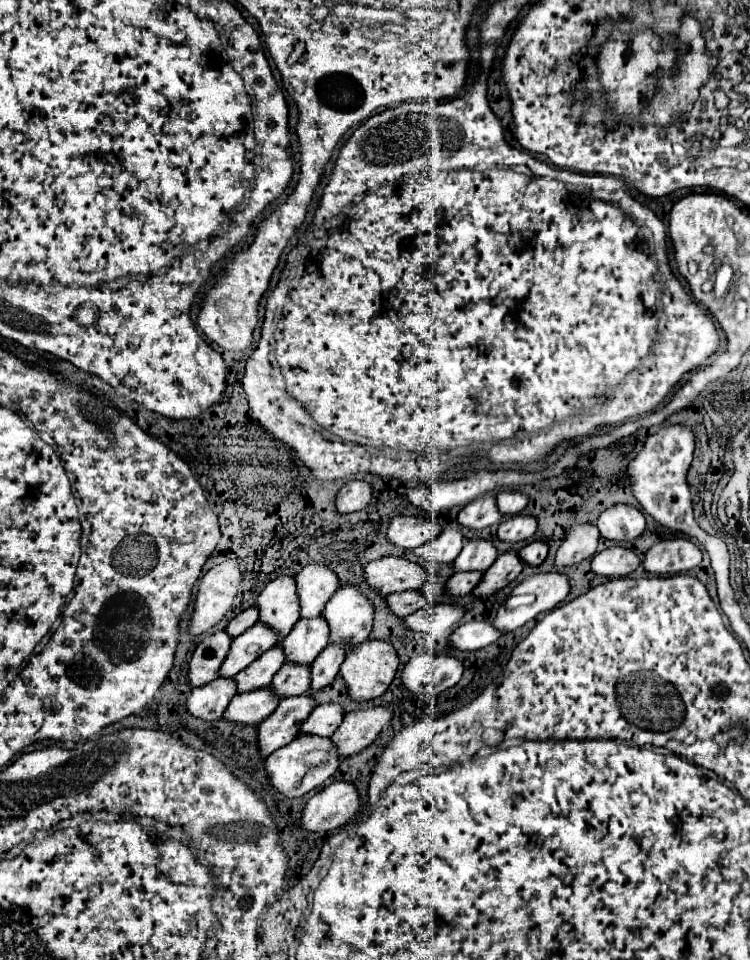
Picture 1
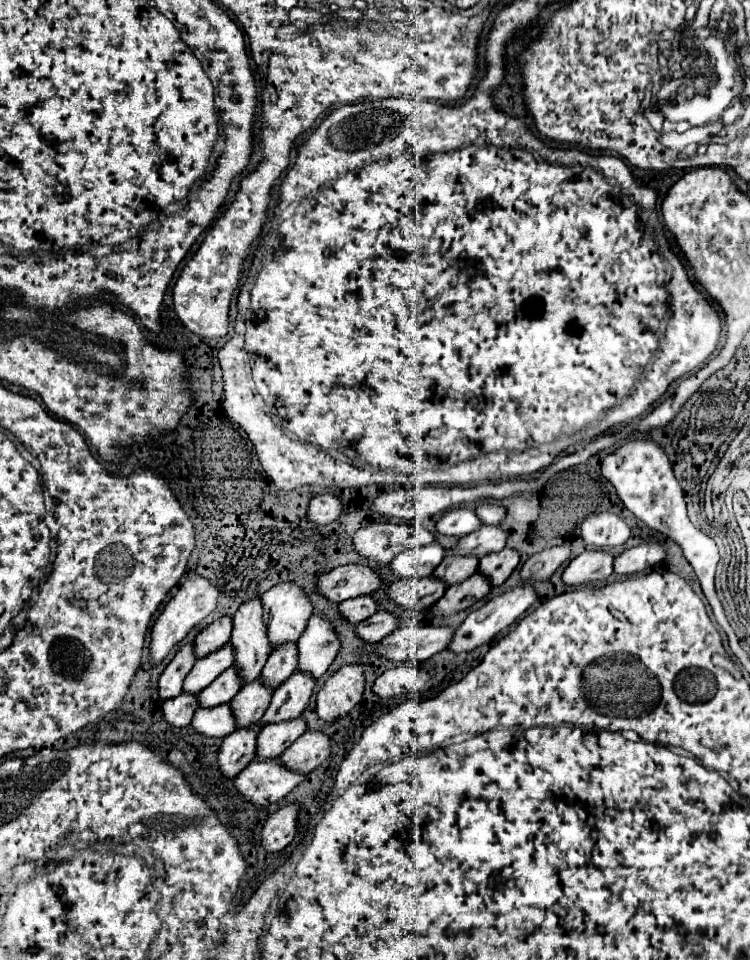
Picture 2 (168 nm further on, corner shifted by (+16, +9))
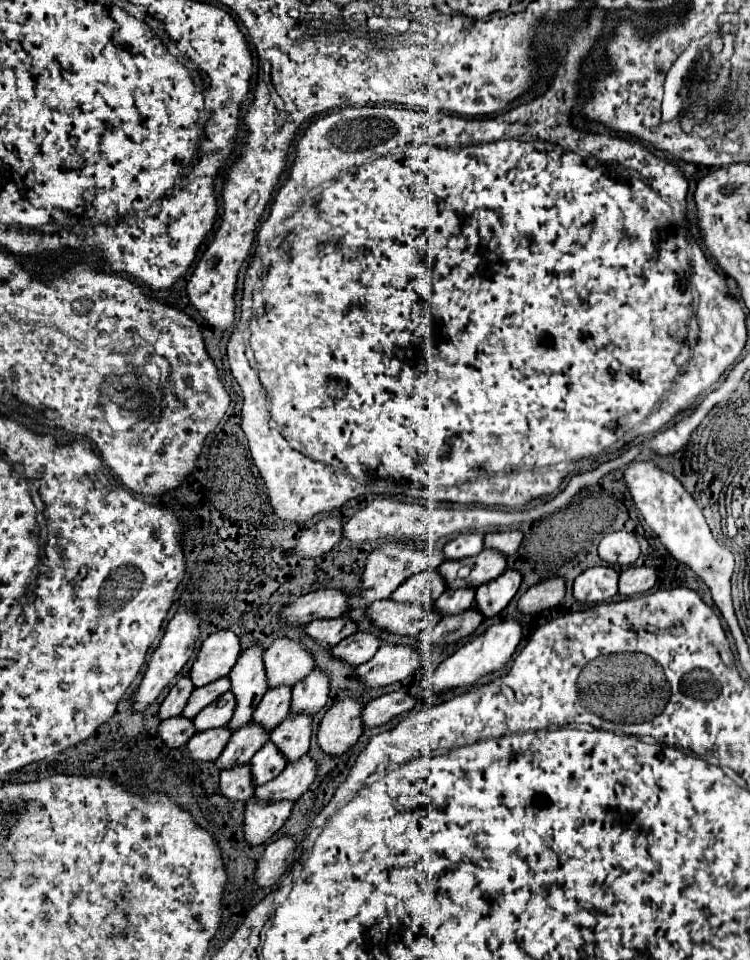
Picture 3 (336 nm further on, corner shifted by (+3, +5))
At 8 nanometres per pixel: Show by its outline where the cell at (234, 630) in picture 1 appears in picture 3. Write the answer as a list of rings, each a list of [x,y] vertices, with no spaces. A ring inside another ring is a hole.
[[[219,630],[205,638],[201,650],[191,666],[189,678],[195,688],[215,682],[231,672],[237,656],[241,654],[239,636],[231,630]]]

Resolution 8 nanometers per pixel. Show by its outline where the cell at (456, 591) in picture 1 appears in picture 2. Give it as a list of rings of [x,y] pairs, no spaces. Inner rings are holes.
[[[434,576],[426,578],[408,578],[398,580],[388,588],[390,598],[408,610],[424,610],[436,604],[436,600],[444,594],[446,584],[442,580],[436,580]]]

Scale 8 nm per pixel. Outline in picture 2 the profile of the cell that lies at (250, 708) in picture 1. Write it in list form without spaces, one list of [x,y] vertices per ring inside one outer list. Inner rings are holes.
[[[220,704],[220,708],[198,708],[194,712],[192,726],[200,734],[224,738],[236,728],[236,720],[232,720],[232,710],[228,704]]]

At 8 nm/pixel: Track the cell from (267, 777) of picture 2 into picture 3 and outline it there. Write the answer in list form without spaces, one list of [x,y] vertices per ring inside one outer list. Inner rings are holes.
[[[253,800],[245,806],[245,824],[243,824],[243,840],[249,846],[259,846],[267,842],[289,818],[293,802],[273,802],[273,804],[255,804]]]

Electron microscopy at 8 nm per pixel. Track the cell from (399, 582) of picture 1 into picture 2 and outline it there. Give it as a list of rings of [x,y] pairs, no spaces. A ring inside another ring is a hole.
[[[344,564],[318,578],[320,594],[334,602],[372,594],[380,584],[380,572],[366,564]]]

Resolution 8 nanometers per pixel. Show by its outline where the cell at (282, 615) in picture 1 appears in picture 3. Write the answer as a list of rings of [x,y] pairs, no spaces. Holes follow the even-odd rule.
[[[251,646],[249,650],[241,652],[237,664],[229,674],[229,680],[231,680],[231,692],[235,696],[237,706],[227,728],[229,732],[237,732],[241,726],[245,726],[251,720],[257,704],[261,702],[261,696],[265,696],[267,692],[263,648]]]

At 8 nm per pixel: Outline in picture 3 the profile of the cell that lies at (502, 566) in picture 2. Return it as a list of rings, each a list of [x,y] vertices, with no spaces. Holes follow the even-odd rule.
[[[505,570],[497,580],[483,584],[475,594],[475,608],[485,616],[497,616],[515,596],[521,584],[521,574],[517,570]]]

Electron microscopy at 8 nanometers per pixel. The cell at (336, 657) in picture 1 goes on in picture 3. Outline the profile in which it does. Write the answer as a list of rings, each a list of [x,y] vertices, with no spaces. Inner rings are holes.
[[[287,716],[281,726],[271,732],[271,742],[281,748],[287,764],[297,762],[301,756],[309,752],[309,738],[311,738],[311,718],[301,716]]]

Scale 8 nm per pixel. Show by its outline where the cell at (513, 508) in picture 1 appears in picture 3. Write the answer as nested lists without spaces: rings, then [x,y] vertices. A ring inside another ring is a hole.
[[[497,530],[485,534],[485,548],[493,548],[497,552],[503,552],[503,556],[513,556],[521,544],[523,534],[519,530]]]

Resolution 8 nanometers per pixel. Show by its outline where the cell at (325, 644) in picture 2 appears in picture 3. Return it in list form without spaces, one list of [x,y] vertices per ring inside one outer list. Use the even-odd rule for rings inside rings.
[[[313,670],[305,680],[301,680],[293,688],[289,712],[313,716],[315,712],[319,712],[325,706],[327,694],[329,694],[329,680],[325,678],[325,672]]]

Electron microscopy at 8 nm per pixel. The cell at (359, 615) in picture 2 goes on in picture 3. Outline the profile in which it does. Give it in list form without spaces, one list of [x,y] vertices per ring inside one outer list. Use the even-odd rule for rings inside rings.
[[[331,618],[331,620],[313,620],[305,626],[305,636],[319,642],[323,648],[337,646],[343,638],[355,632],[355,624],[349,618]]]

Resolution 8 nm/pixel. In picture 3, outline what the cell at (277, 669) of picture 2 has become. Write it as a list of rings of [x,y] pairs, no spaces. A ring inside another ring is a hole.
[[[271,688],[255,708],[253,722],[265,728],[265,732],[273,732],[273,728],[277,728],[277,724],[281,724],[281,720],[285,720],[285,716],[289,714],[289,704],[291,688]]]

